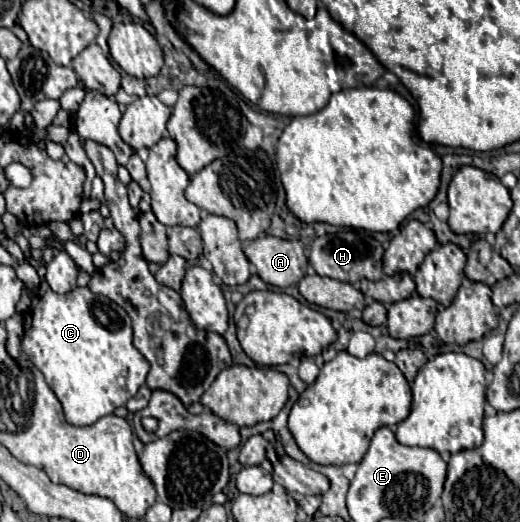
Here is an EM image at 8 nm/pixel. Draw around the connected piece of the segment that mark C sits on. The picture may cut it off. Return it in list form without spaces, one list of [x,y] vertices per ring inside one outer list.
[[[75,288],[67,294],[57,294],[53,290],[37,294],[29,310],[29,322],[25,324],[23,350],[27,358],[41,370],[45,382],[59,398],[65,420],[75,426],[95,424],[99,418],[113,414],[115,408],[123,406],[131,396],[137,394],[149,372],[147,360],[133,346],[129,314],[113,300],[93,294],[89,288]]]

